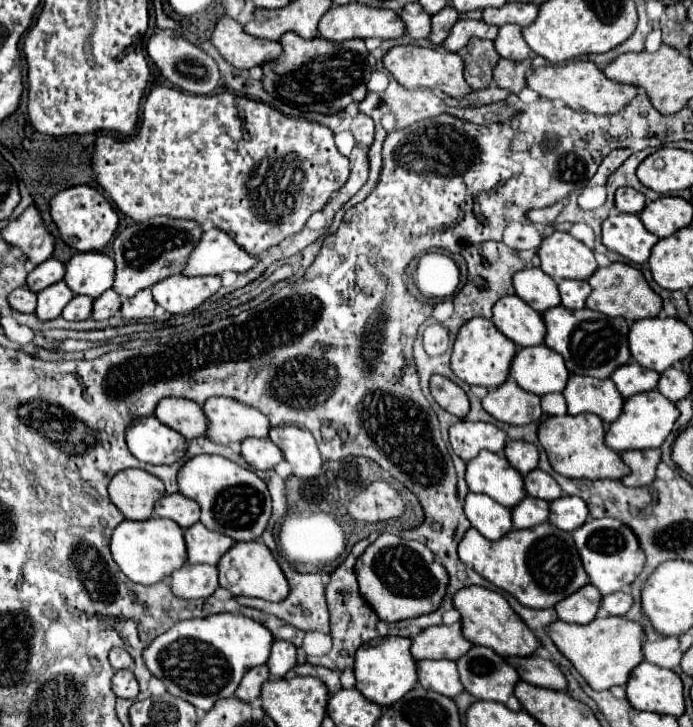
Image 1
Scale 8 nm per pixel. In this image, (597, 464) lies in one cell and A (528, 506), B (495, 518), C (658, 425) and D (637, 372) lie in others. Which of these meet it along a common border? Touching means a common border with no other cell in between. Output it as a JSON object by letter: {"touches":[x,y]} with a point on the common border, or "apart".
{"A":"apart","B":"apart","C":{"touches":[606,445]},"D":"apart"}

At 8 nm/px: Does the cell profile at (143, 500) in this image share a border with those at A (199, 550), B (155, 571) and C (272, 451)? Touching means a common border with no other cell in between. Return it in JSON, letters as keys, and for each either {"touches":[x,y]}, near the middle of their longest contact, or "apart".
{"A":"apart","B":{"touches":[138,520]},"C":"apart"}

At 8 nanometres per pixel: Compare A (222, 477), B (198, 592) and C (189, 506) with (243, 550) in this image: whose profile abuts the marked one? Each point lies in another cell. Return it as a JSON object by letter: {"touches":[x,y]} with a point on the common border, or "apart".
{"A":{"touches":[247,541]},"B":{"touches":[217,575]},"C":"apart"}

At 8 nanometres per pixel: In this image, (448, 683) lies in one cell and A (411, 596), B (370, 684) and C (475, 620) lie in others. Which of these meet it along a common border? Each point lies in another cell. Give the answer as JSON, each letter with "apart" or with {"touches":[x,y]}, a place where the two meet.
{"A":"apart","B":{"touches":[416,672]},"C":"apart"}

